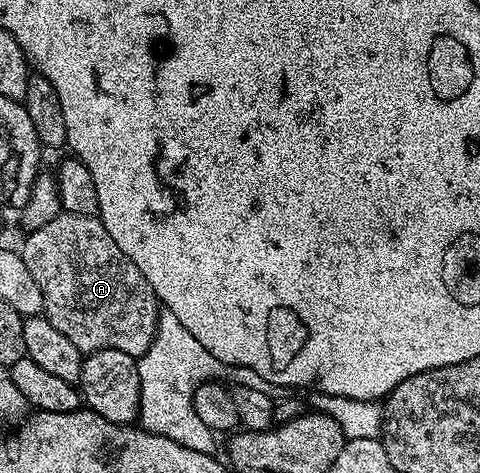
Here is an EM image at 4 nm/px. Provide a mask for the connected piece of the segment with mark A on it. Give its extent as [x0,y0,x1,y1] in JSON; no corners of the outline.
[21,211,159,358]

